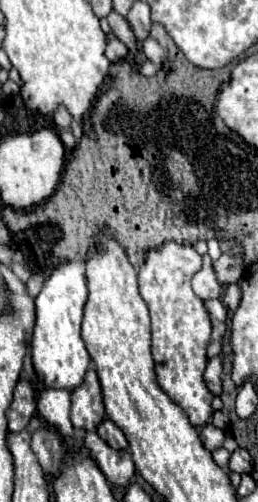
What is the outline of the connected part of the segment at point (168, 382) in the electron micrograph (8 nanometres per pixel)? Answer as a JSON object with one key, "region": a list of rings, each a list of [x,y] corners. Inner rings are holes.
{"region":[[[165,243],[157,251],[149,251],[145,265],[139,271],[139,291],[149,307],[151,335],[153,335],[153,359],[157,381],[163,391],[187,413],[193,427],[203,427],[211,415],[213,395],[203,383],[203,371],[207,365],[207,341],[211,335],[211,323],[205,313],[203,301],[191,289],[191,275],[199,271],[201,255],[193,247],[177,243]]]}

